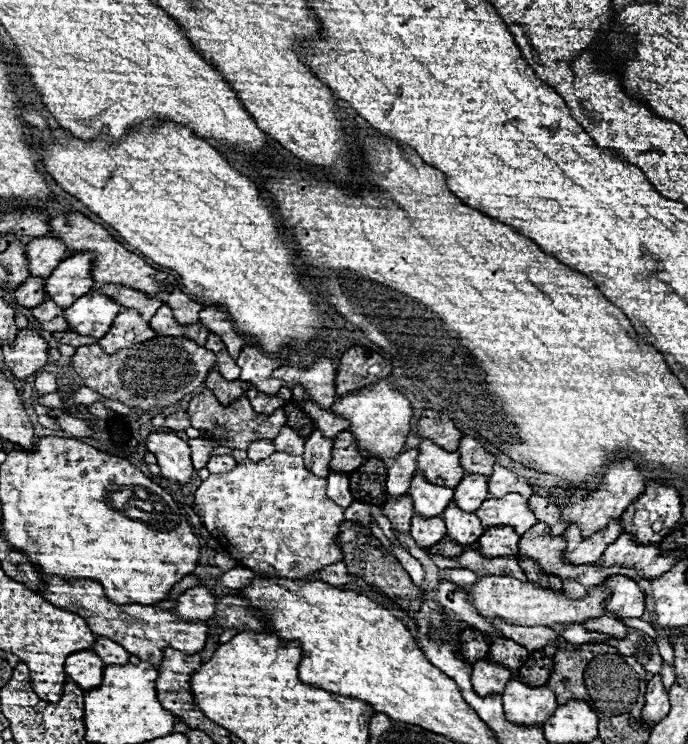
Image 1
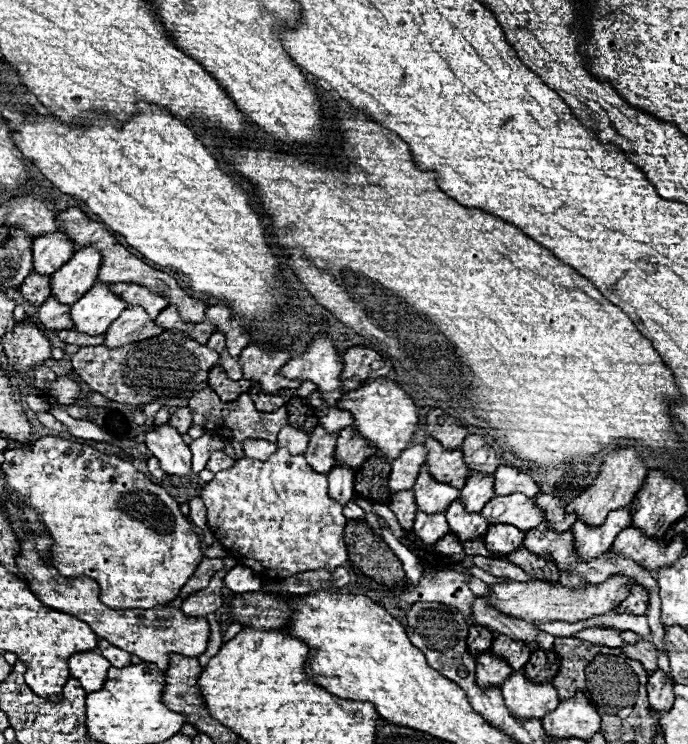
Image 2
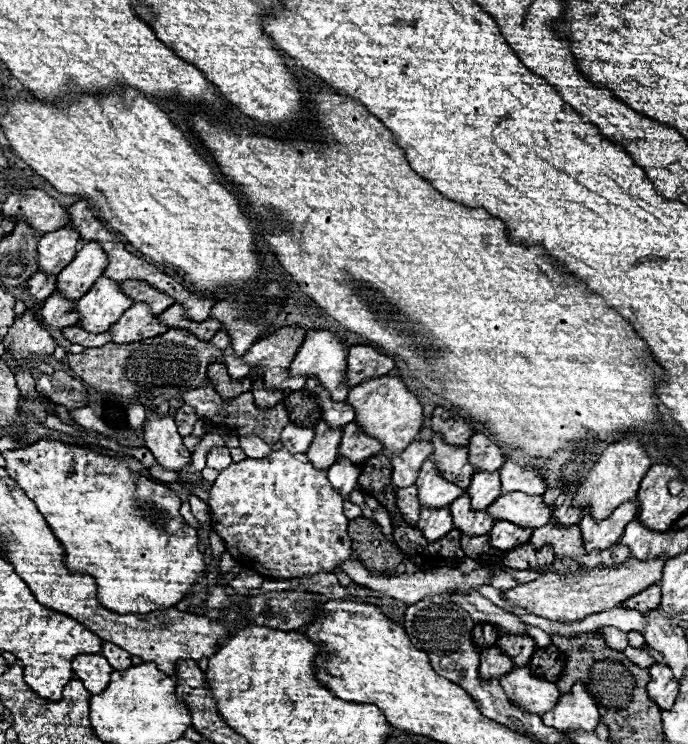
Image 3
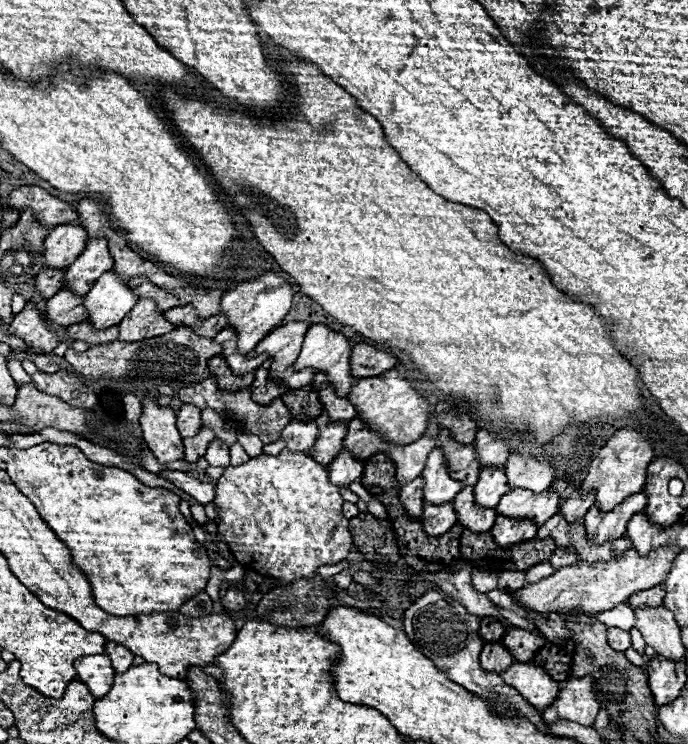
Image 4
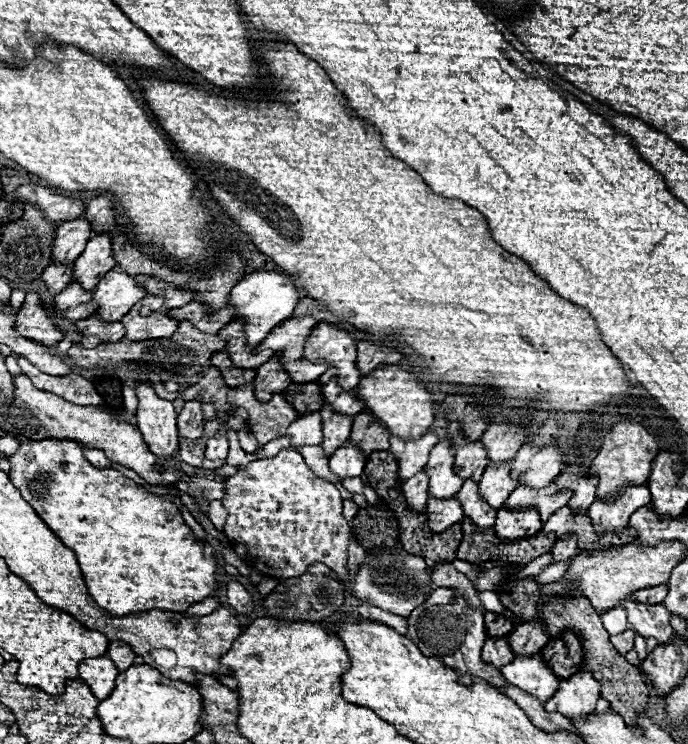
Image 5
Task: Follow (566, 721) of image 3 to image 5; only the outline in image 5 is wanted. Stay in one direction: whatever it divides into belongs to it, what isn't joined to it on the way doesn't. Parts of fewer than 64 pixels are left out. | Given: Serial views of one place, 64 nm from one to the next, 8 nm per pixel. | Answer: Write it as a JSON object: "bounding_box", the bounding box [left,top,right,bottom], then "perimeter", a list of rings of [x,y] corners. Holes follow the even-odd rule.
{"bounding_box":[544,670,600,716],"perimeter":[[[588,670],[572,674],[568,680],[560,680],[560,688],[552,700],[544,702],[546,712],[560,712],[564,716],[592,714],[600,698],[600,682]]]}

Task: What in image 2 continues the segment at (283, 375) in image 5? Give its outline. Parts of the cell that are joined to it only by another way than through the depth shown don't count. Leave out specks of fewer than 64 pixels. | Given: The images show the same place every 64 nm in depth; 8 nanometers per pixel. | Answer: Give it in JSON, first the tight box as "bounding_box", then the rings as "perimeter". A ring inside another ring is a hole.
{"bounding_box":[250,384,286,412],"perimeter":[[[254,384],[250,388],[250,396],[252,396],[252,400],[260,412],[272,412],[278,406],[286,404],[286,400],[280,394],[266,394],[266,392],[262,392],[262,388],[258,384]]]}

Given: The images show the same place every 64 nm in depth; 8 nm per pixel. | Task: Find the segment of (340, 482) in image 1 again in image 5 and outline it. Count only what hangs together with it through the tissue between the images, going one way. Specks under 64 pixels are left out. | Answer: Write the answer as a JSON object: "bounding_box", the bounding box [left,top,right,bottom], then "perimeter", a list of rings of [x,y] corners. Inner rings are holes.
{"bounding_box":[330,442,366,478],"perimeter":[[[348,442],[340,450],[336,450],[330,458],[330,470],[338,478],[360,476],[364,472],[364,464],[366,464],[366,456],[360,456],[360,448]]]}

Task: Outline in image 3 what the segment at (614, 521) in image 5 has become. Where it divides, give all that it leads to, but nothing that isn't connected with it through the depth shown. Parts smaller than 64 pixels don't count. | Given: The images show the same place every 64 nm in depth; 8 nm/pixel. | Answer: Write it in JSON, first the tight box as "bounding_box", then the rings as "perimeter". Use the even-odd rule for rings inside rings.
{"bounding_box":[580,500,640,552],"perimeter":[[[630,500],[628,504],[620,504],[620,508],[616,508],[606,520],[600,522],[592,520],[590,514],[584,514],[584,518],[580,520],[584,548],[592,552],[592,550],[606,550],[612,544],[616,544],[624,534],[626,524],[636,516],[638,510],[640,510],[640,502]]]}

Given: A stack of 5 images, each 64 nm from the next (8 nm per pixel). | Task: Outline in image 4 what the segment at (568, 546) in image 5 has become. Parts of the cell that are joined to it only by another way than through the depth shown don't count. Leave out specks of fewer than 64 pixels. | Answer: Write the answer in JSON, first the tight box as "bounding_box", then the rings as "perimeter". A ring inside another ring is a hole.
{"bounding_box":[550,548,578,568],"perimeter":[[[556,548],[550,556],[550,564],[554,568],[562,568],[562,566],[568,566],[568,564],[574,564],[578,562],[578,556],[576,556],[576,550],[574,548]]]}

